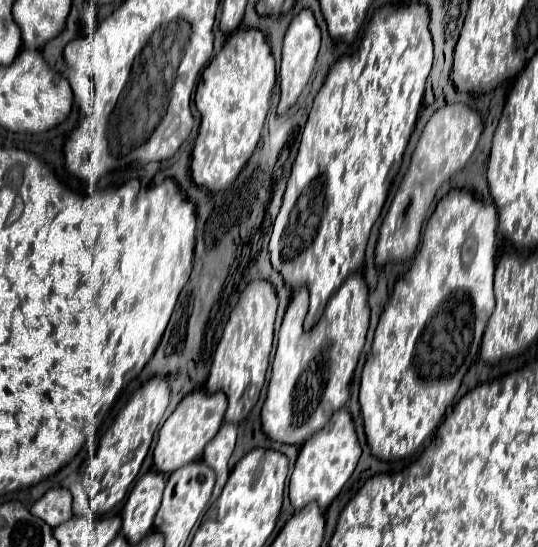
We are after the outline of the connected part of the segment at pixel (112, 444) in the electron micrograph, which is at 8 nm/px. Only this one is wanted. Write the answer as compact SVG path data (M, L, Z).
M152 377L133 393L126 407L116 415L110 429L100 439L98 451L94 459L88 463L86 473L84 473L84 489L88 493L90 509L96 515L110 511L116 503L124 499L128 487L136 479L140 465L150 449L154 431L168 407L168 399L170 399L168 383L162 377Z

